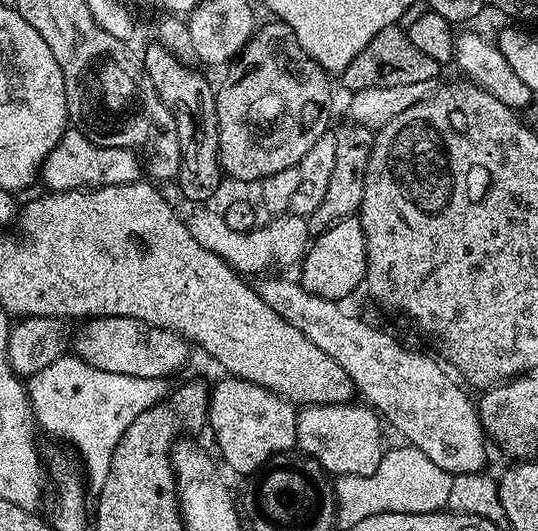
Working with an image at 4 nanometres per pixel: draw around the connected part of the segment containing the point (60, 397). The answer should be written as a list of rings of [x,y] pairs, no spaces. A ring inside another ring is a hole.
[[[75,354],[58,357],[46,370],[27,377],[26,387],[37,425],[52,436],[69,440],[80,451],[79,463],[89,493],[99,494],[110,474],[114,446],[122,442],[126,426],[146,409],[161,403],[166,396],[164,380],[134,378],[130,374],[110,374],[90,366]]]

